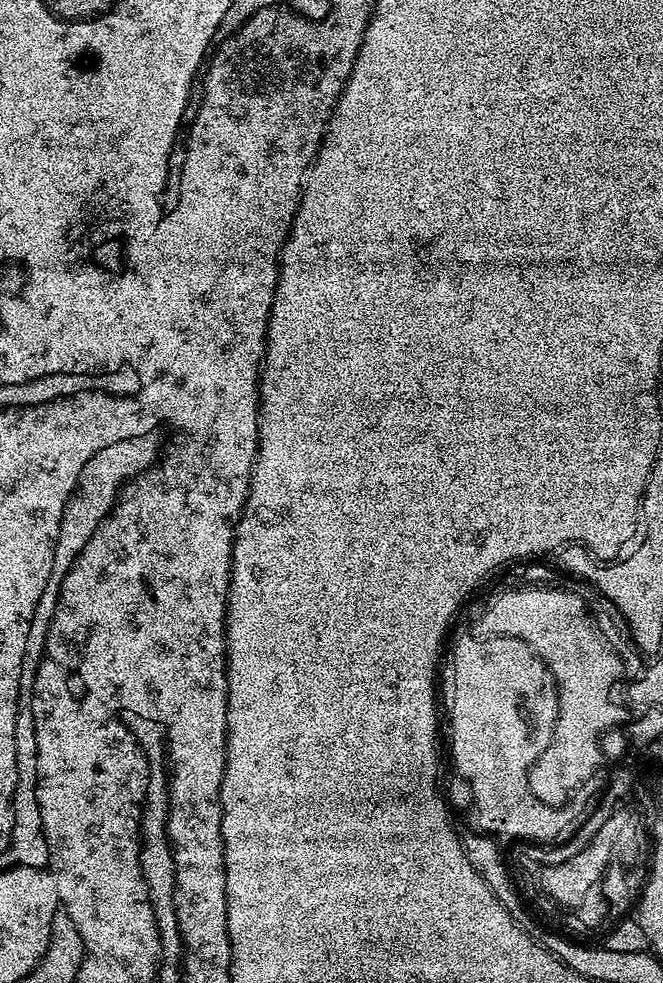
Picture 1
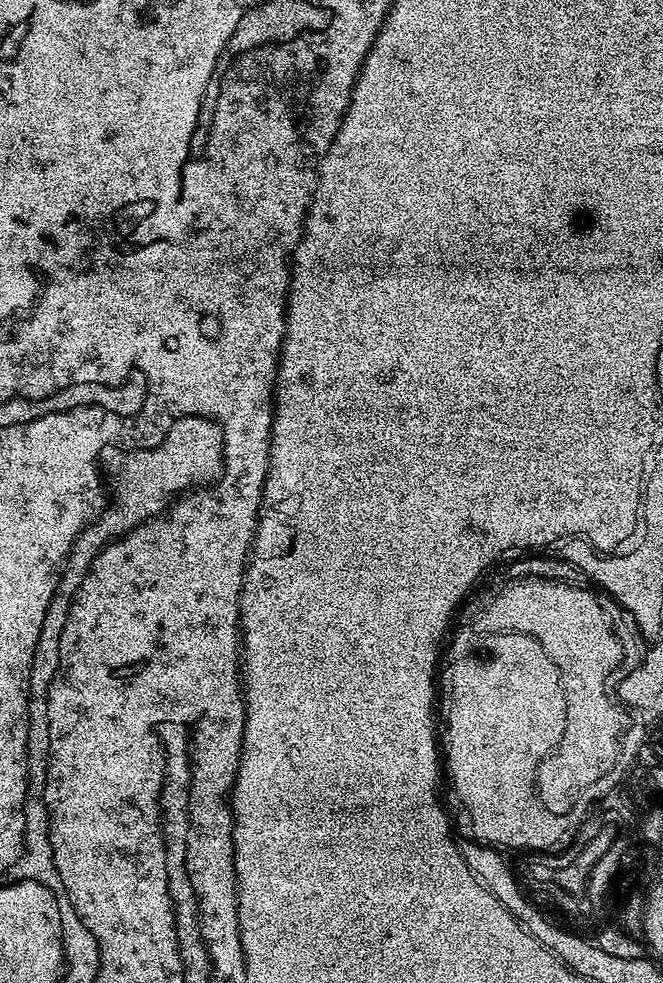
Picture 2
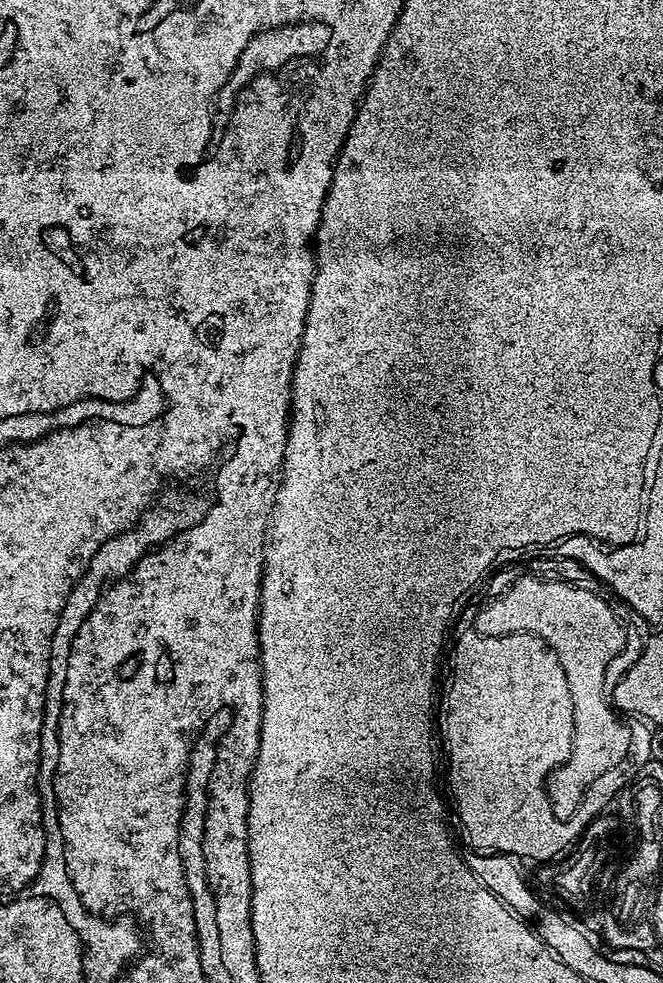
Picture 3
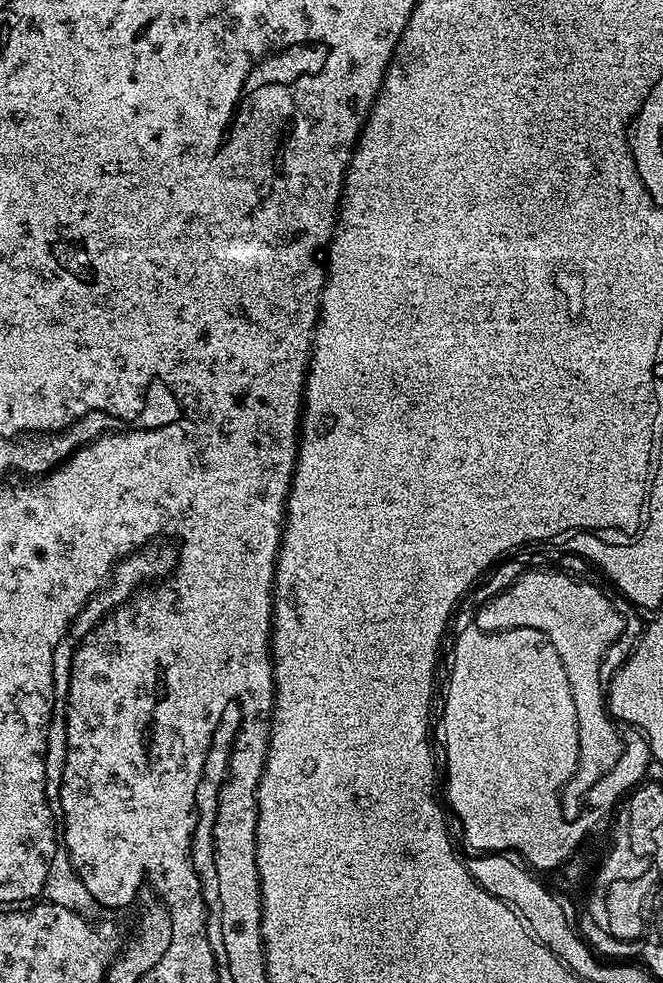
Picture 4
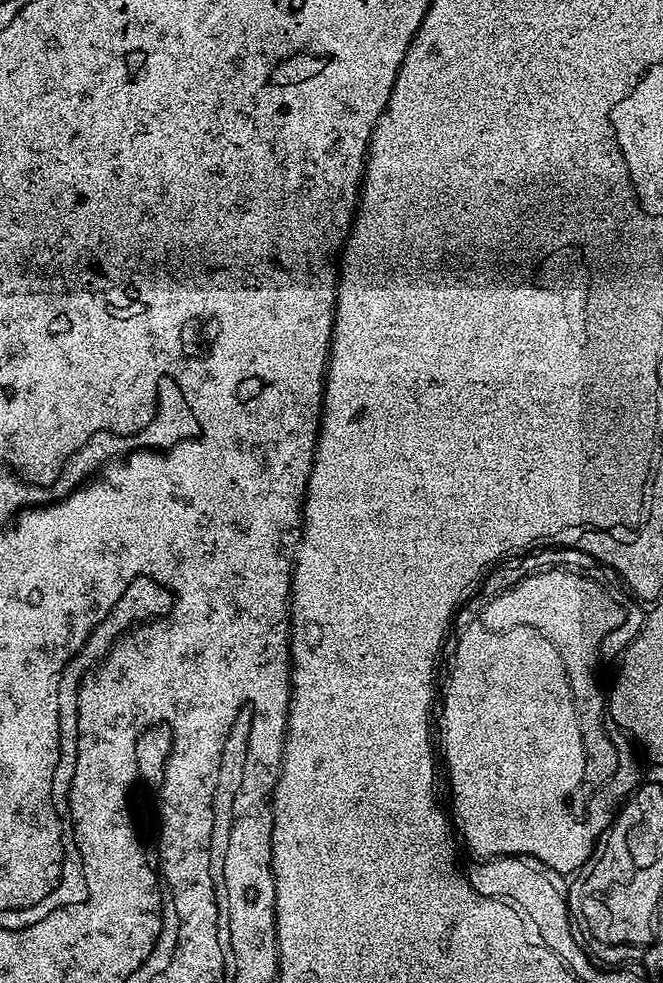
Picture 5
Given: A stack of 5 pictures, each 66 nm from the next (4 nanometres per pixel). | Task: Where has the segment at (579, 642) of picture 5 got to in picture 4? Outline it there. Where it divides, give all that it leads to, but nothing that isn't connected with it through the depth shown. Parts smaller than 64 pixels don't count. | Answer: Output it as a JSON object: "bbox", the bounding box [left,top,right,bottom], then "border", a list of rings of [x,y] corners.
{"bbox":[471,572,626,818],"border":[[[528,572],[525,576],[520,576],[505,592],[500,592],[489,604],[481,606],[471,619],[478,624],[478,628],[506,628],[506,626],[538,626],[548,630],[548,640],[550,648],[554,650],[556,658],[562,658],[560,666],[564,671],[564,676],[570,680],[570,690],[574,692],[574,706],[578,708],[578,718],[580,718],[580,732],[578,732],[578,742],[576,746],[582,748],[582,762],[578,770],[576,784],[567,786],[568,792],[564,796],[564,814],[568,818],[574,818],[576,808],[578,808],[578,798],[580,794],[604,772],[608,770],[618,754],[616,737],[613,735],[617,725],[606,707],[606,688],[602,683],[600,667],[610,646],[618,639],[624,629],[626,619],[625,613],[620,613],[612,605],[612,600],[600,588],[595,588],[592,584],[587,584],[584,580],[575,580],[572,576],[567,576],[564,572]]]}

